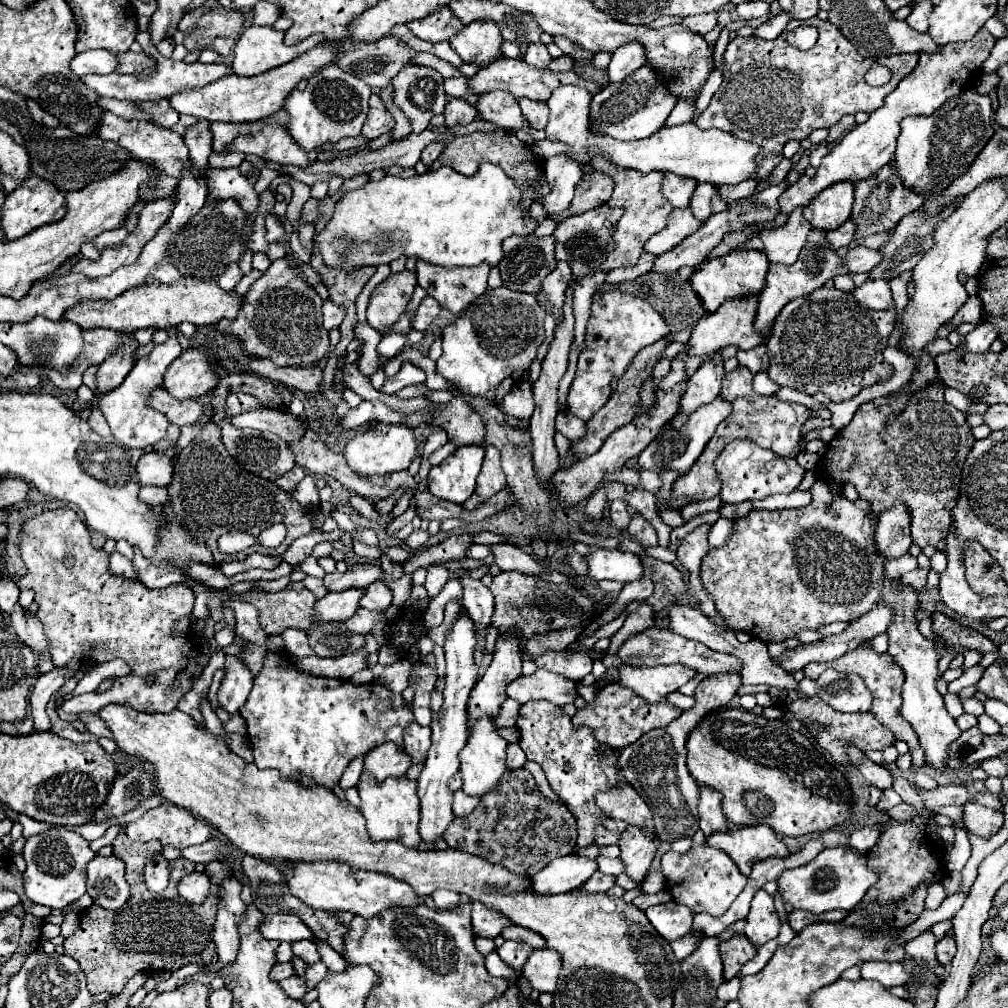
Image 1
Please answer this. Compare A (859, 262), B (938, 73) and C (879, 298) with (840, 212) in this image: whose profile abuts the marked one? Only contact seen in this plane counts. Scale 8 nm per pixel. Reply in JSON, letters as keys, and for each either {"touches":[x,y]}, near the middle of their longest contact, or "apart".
{"A":"apart","B":{"touches":[828,187]},"C":"apart"}

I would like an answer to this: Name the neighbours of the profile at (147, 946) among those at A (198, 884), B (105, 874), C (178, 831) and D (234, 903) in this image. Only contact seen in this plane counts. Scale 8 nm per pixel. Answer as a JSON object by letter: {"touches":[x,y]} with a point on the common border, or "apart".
{"A":{"touches":[187,900]},"B":{"touches":[129,888]},"C":{"touches":[144,840]},"D":{"touches":[213,925]}}

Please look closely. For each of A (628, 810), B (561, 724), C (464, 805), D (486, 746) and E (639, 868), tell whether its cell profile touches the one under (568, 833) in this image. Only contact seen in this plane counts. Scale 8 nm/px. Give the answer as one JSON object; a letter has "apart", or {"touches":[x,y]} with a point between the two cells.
{"A":"apart","B":{"touches":[575,822]},"C":{"touches":[471,812]},"D":{"touches":[497,784]},"E":"apart"}

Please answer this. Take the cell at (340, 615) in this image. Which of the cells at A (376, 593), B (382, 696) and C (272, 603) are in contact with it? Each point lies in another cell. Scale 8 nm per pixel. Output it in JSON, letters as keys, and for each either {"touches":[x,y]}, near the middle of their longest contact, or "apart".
{"A":{"touches":[360,597]},"B":"apart","C":{"touches":[312,612]}}

